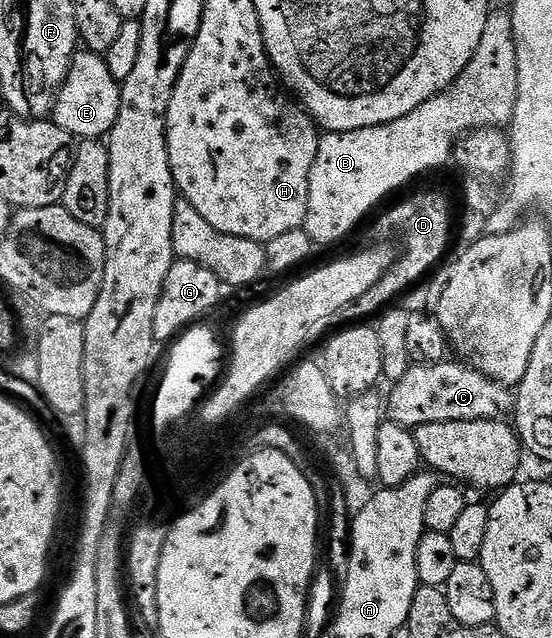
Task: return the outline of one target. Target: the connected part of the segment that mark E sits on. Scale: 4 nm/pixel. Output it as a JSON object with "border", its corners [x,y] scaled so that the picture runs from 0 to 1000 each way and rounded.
{"border":[[[143,78],[130,91],[130,103],[125,108],[123,119],[111,133],[100,154],[103,166],[103,188],[111,204],[120,215],[141,221],[178,221],[188,218],[203,204],[212,185],[212,176],[217,163],[217,133],[194,113],[194,103],[185,86],[170,85],[156,78]]]}

